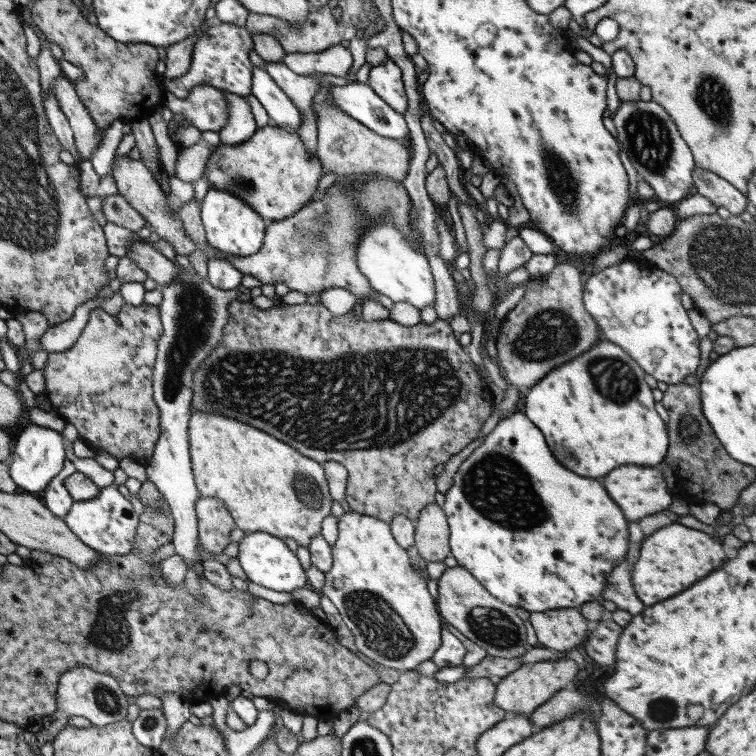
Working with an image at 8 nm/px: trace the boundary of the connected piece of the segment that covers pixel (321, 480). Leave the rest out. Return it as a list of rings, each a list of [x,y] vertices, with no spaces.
[[[193,414],[189,418],[189,456],[193,480],[203,498],[217,498],[223,502],[235,528],[245,534],[271,534],[279,540],[295,540],[297,546],[309,548],[309,542],[315,536],[321,536],[321,522],[331,514],[331,492],[325,478],[325,470],[319,462],[299,454],[291,446],[261,434],[255,428],[247,428],[241,422],[233,422],[233,418],[217,416],[217,414]]]

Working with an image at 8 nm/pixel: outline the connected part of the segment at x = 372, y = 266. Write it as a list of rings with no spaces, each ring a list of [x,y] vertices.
[[[381,224],[369,230],[361,238],[357,246],[357,262],[359,262],[359,272],[367,276],[371,288],[377,294],[387,296],[393,304],[407,302],[409,306],[417,308],[419,314],[427,306],[435,308],[437,292],[435,292],[435,280],[429,260],[421,252],[411,248],[405,242],[405,238],[399,234],[399,230],[395,230],[391,224]]]

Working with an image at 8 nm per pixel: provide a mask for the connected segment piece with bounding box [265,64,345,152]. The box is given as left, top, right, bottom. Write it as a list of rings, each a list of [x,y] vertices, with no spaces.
[[[265,64],[265,72],[281,88],[281,92],[287,94],[291,104],[301,112],[303,122],[299,126],[299,136],[301,136],[303,144],[311,152],[315,152],[317,150],[315,148],[315,144],[317,144],[317,124],[313,124],[309,106],[311,106],[313,98],[317,96],[317,90],[321,86],[345,84],[345,80],[343,78],[335,78],[331,74],[323,74],[323,76],[297,76],[289,68],[285,68],[283,64]]]

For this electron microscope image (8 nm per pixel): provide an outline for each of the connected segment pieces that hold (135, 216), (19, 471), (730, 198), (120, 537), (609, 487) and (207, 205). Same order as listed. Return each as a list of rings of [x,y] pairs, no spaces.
[[[121,194],[105,198],[103,216],[107,218],[107,222],[123,226],[123,228],[127,228],[131,232],[139,232],[141,228],[149,226],[149,222]]]
[[[31,424],[19,432],[13,444],[13,450],[9,456],[9,474],[21,490],[25,490],[27,494],[39,496],[47,488],[47,484],[63,470],[63,464],[65,464],[65,456],[63,456],[61,434],[49,428],[39,428]]]
[[[695,166],[691,170],[691,194],[705,196],[717,208],[727,208],[731,216],[737,216],[741,210],[745,210],[747,196],[739,194],[723,178],[715,176],[711,170],[705,170],[701,166]]]
[[[107,486],[107,488],[101,488],[101,494],[97,494],[89,502],[73,502],[73,506],[63,518],[63,524],[91,552],[101,556],[123,556],[131,552],[131,542],[133,542],[139,518],[133,512],[129,500],[125,500],[115,486]]]
[[[619,466],[611,470],[611,474],[599,478],[603,482],[603,488],[611,496],[611,500],[623,510],[627,520],[639,520],[643,516],[655,514],[665,510],[671,504],[671,494],[667,492],[667,484],[663,480],[661,468],[641,468],[641,466]]]
[[[211,188],[201,202],[201,226],[205,228],[205,238],[207,244],[211,244],[215,250],[221,250],[223,254],[235,254],[235,256],[249,256],[255,254],[261,244],[263,244],[263,216],[259,216],[259,212],[255,212],[243,198],[219,190],[219,188]]]

